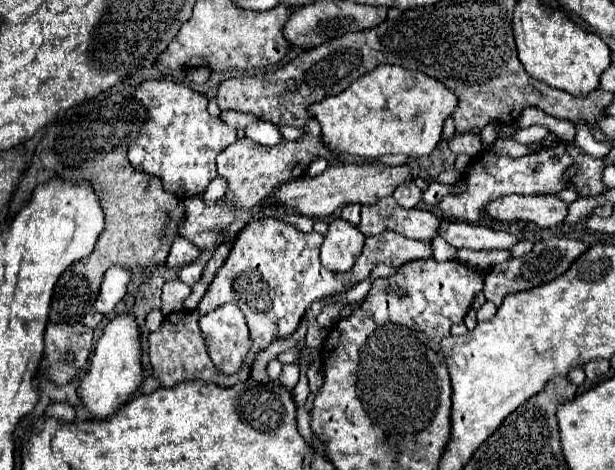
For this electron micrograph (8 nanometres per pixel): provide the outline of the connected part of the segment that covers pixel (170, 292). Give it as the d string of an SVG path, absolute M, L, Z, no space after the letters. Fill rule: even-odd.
M176 279L164 283L162 287L162 313L170 315L172 311L182 311L184 297L190 295L190 287L176 287Z

